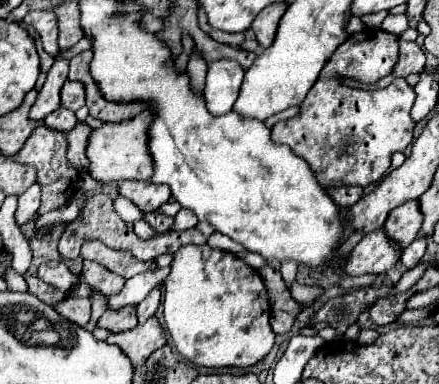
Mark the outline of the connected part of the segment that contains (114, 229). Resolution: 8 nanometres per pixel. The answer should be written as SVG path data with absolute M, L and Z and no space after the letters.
M103 192L91 194L91 196L87 198L87 204L83 206L79 218L71 220L71 222L65 226L65 232L61 234L61 240L59 240L59 252L61 252L61 256L63 256L65 260L77 258L77 256L79 256L79 248L81 248L83 240L87 240L87 238L97 238L97 240L101 240L103 244L107 244L109 248L129 252L129 254L133 254L137 260L145 260L145 262L149 262L149 260L153 260L155 256L165 254L165 252L173 254L173 252L177 252L183 244L205 244L205 242L207 242L207 238L205 238L199 230L195 230L195 228L185 230L185 232L159 234L158 236L149 238L149 240L143 240L143 238L139 238L131 228L127 228L127 224L113 212L113 200L109 198L109 194L103 194Z

